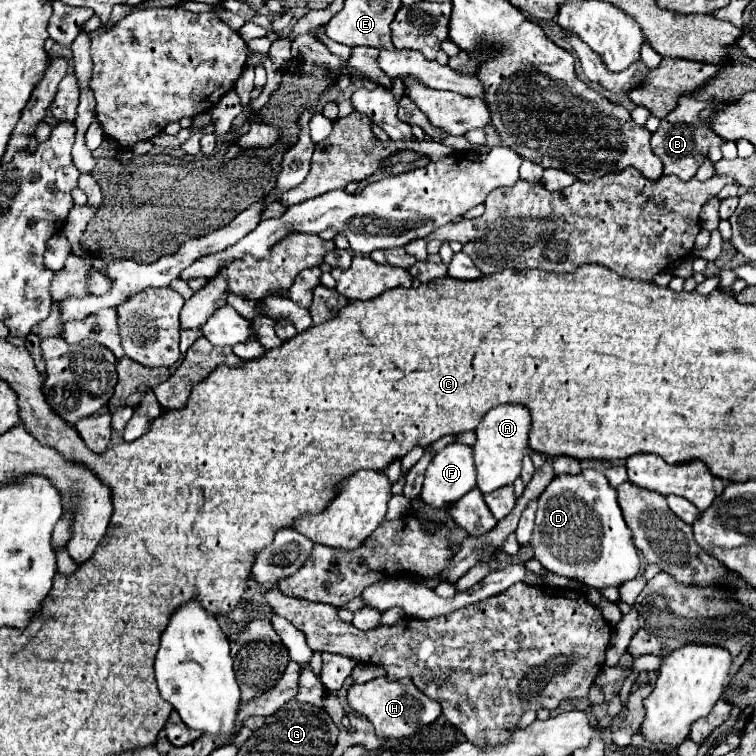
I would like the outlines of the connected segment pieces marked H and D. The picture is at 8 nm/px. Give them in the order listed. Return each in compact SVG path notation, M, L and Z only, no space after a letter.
M382 676L382 678L374 678L366 684L352 684L348 690L348 704L352 710L360 712L362 716L366 716L372 722L378 738L388 738L388 740L408 738L418 728L436 722L442 714L440 704L436 704L436 700L424 696L424 692L420 692L408 678L390 680L390 678Z
M582 470L578 476L556 476L548 488L538 498L538 512L536 512L536 526L532 534L532 548L536 554L536 560L540 564L564 578L576 580L580 584L592 586L596 590L608 588L608 586L622 586L624 582L636 578L640 572L640 558L638 550L632 542L632 532L626 526L622 518L622 510L616 500L616 490L608 484L602 472L598 470Z

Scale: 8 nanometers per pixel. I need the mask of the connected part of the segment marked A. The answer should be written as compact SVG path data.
M502 404L488 410L478 424L476 442L472 444L474 464L476 464L476 488L482 494L494 492L502 486L512 484L520 476L522 456L528 454L528 432L530 432L530 412L520 404Z

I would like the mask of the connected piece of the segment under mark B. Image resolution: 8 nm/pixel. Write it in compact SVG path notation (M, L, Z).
M682 96L678 106L666 118L660 120L658 130L652 134L652 150L662 160L664 174L674 174L680 180L694 178L698 168L706 160L708 150L712 146L722 146L726 142L720 140L720 136L716 136L716 132L712 132L712 128L708 128L708 124L700 120L700 112L704 108L708 108L708 102L700 102L692 96Z

